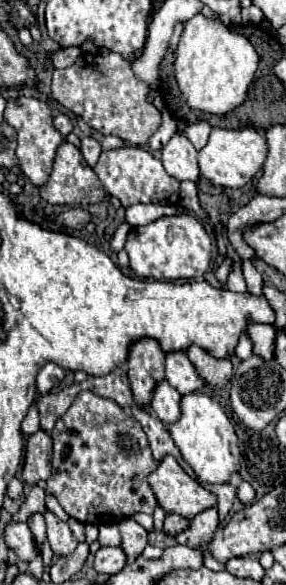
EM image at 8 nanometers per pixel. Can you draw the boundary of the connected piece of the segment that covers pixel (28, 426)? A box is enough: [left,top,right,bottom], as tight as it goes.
[21,404,39,436]

